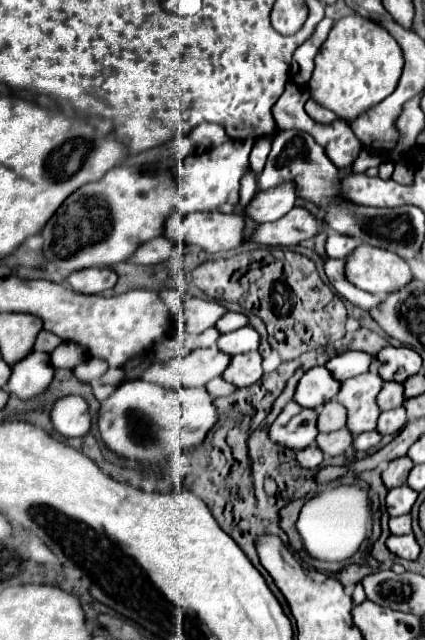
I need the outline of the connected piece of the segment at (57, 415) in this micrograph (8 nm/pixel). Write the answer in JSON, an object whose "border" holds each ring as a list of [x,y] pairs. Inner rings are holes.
{"border":[[[69,395],[55,403],[51,411],[53,427],[63,437],[85,437],[91,429],[91,417],[87,411],[87,403],[81,397]]]}

